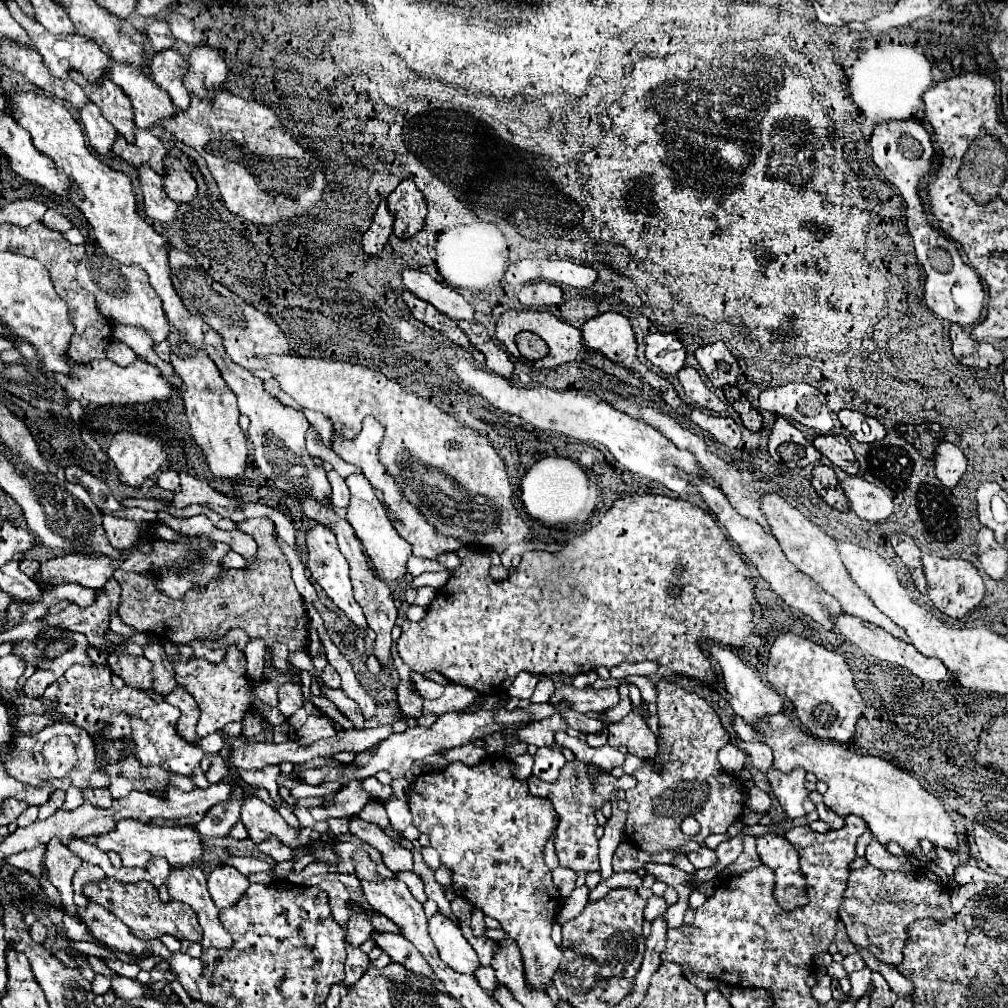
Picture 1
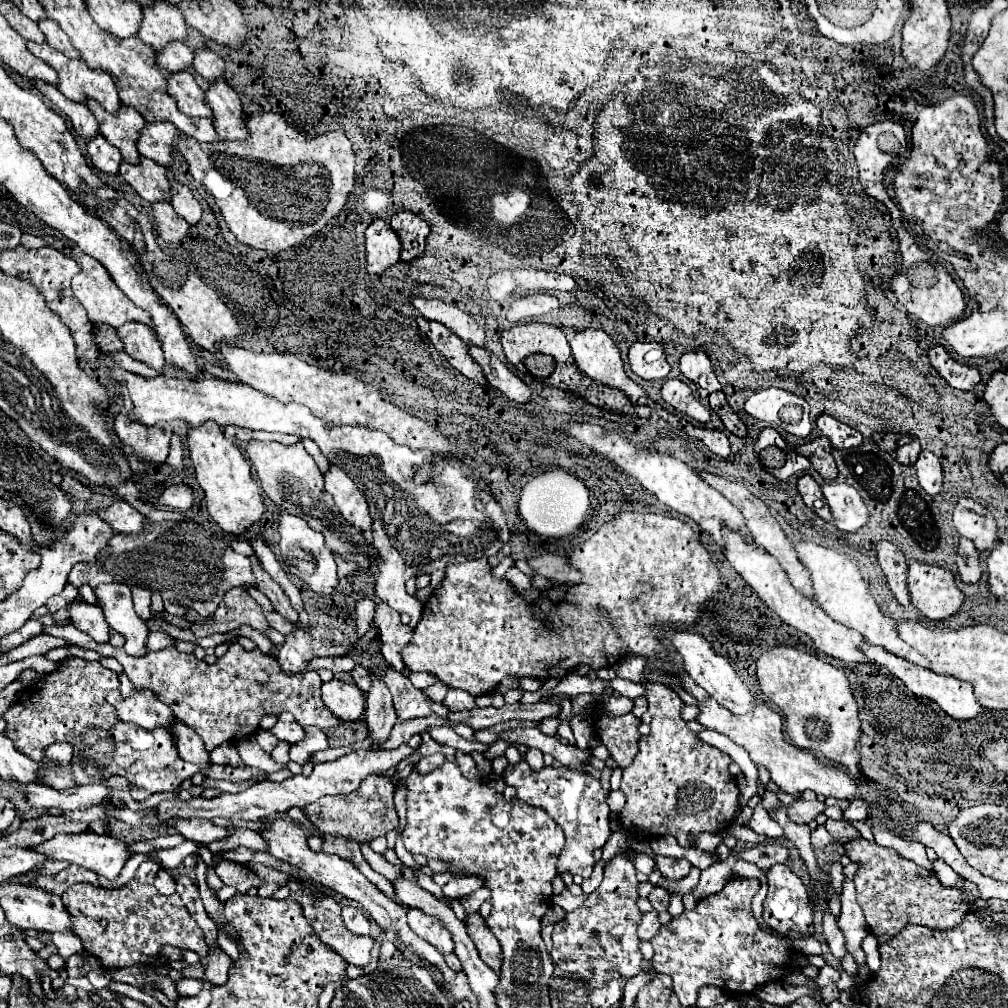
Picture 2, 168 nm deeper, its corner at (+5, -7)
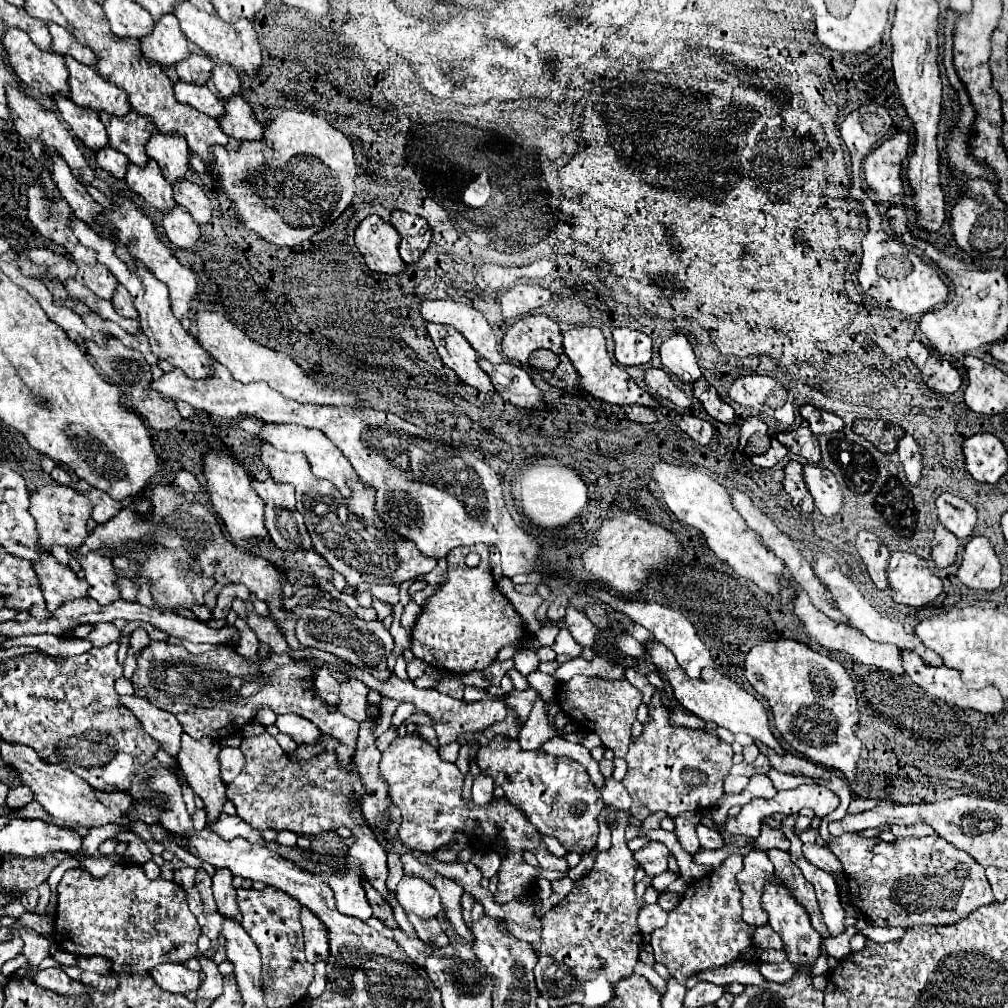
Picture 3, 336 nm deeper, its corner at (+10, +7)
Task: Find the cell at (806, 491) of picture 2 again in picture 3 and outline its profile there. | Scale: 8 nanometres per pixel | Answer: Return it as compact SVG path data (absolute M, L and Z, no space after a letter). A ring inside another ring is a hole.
M789 462L785 466L785 480L783 480L785 490L789 492L793 504L801 506L803 512L813 512L815 510L815 502L811 498L811 494L807 494L807 486L803 482L803 464L801 462Z

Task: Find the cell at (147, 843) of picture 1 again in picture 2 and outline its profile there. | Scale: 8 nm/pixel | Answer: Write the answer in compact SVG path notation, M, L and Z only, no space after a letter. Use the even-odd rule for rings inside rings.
M80 832L80 834L58 834L54 836L52 840L48 842L42 842L38 846L34 846L36 852L44 854L46 858L52 858L52 860L66 860L70 864L76 864L76 866L84 866L92 872L96 872L98 876L104 876L108 880L116 880L116 876L120 874L122 866L126 864L126 860L132 856L128 850L126 850L126 844L112 838L112 836L98 836L94 832Z

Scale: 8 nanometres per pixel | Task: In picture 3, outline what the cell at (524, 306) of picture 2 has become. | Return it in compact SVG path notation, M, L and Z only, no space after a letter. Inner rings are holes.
M519 284L507 290L501 298L501 310L505 318L525 316L543 306L551 298L551 292L537 284Z

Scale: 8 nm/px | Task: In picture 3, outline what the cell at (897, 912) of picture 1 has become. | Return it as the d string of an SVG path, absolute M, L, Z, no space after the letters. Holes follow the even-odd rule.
M849 832L839 838L831 836L829 850L843 862L851 904L881 928L955 924L977 906L995 900L985 868L937 834L885 842L877 836L867 838Z

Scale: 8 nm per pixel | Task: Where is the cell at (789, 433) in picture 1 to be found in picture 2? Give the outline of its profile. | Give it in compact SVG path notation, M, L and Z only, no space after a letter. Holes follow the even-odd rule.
M764 428L760 434L758 434L760 438L756 440L756 444L754 444L754 452L758 454L760 450L764 450L764 448L768 448L768 446L774 446L776 444L776 438L780 436L774 428Z

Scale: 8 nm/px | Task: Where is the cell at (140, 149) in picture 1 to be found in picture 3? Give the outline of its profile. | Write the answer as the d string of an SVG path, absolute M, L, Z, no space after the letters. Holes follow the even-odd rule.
M149 160L145 166L135 166L129 162L125 182L131 190L141 194L151 206L155 206L161 212L167 212L175 206L173 188L163 178L155 160Z

